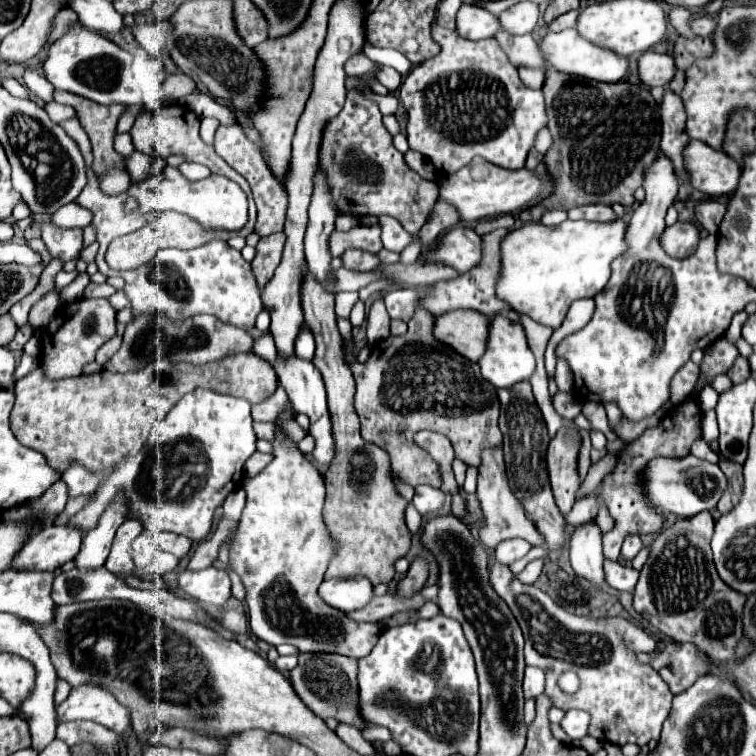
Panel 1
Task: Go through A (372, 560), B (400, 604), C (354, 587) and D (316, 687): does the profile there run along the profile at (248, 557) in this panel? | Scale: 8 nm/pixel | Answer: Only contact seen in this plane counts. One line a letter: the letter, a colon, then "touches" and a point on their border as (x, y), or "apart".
A: touches (326, 527)
B: touches (360, 621)
C: touches (326, 603)
D: touches (330, 652)

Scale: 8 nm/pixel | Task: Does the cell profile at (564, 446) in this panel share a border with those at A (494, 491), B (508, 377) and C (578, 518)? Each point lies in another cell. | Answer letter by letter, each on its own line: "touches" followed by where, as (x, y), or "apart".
A: apart
B: apart
C: touches (571, 508)

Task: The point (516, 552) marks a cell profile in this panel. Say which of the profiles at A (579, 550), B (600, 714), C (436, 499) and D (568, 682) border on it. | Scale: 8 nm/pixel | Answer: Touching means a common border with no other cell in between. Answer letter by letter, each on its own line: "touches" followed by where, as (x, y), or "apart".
A: apart
B: touches (501, 562)
C: apart
D: apart

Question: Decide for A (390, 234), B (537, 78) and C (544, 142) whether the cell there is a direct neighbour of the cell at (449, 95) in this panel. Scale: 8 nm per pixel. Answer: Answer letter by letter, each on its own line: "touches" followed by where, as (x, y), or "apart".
A: apart
B: touches (524, 83)
C: touches (536, 134)

